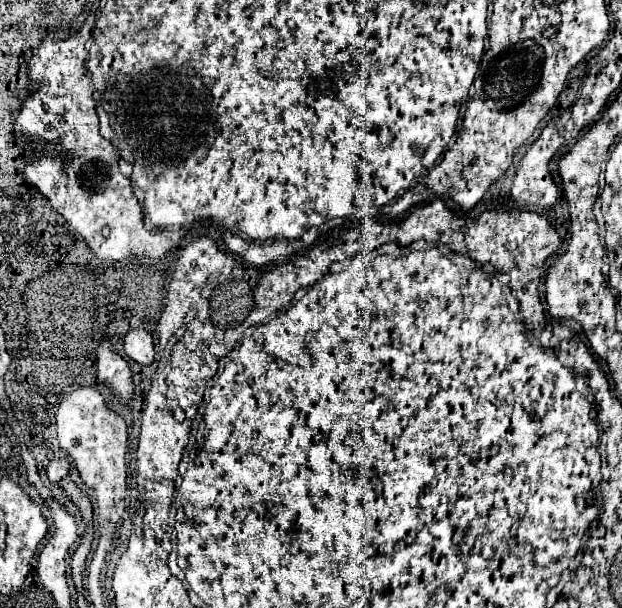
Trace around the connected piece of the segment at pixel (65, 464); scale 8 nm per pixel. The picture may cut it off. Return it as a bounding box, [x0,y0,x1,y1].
[46,457,70,481]

